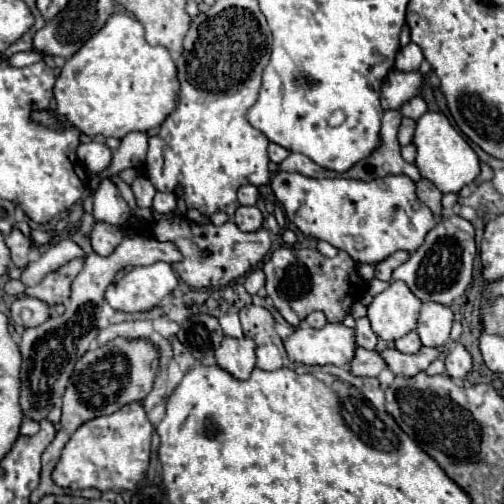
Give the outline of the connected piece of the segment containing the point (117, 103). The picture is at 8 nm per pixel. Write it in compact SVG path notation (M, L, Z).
M114 13L104 23L104 27L96 35L92 35L80 47L80 51L74 53L62 67L62 73L54 85L54 97L58 101L54 113L64 115L76 129L80 129L90 137L104 135L104 137L122 139L130 131L144 133L150 127L162 125L164 119L178 105L178 91L180 91L180 81L170 53L164 47L152 47L146 43L144 27L136 17L130 17L126 13Z

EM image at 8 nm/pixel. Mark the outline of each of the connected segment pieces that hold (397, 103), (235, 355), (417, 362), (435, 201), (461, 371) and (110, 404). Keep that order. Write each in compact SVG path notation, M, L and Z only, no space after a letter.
M392 69L382 83L382 107L400 109L412 97L420 95L424 77L420 71L398 71Z
M224 337L222 345L216 351L216 361L224 371L234 375L236 379L248 379L252 369L256 367L254 349L256 345L252 339Z
M422 347L418 353L412 355L404 355L396 349L386 349L382 353L388 369L394 375L404 375L404 377L414 377L420 371L426 371L426 367L440 355L438 349L430 349L430 347Z
M422 179L422 181L418 181L416 183L416 195L418 195L418 199L426 205L426 207L430 207L430 211L438 217L440 213L442 213L442 193L434 187L434 183L430 183L428 179Z
M456 343L454 351L446 357L446 373L452 379L466 379L466 375L472 371L472 355L464 349L462 343Z
M114 339L110 343L106 343L104 347L98 347L94 351L88 351L86 355L82 355L82 359L78 359L78 363L74 365L74 371L70 375L70 383L66 387L64 393L64 405L62 405L62 429L56 433L56 439L46 447L46 451L42 453L42 475L40 475L40 485L38 489L32 493L30 501L38 503L44 495L52 493L52 495L82 495L88 499L98 499L102 493L96 489L88 489L88 491L68 491L58 487L52 481L52 471L60 459L62 447L68 443L70 435L74 435L74 431L90 421L96 419L98 415L110 415L114 411L118 411L120 407L124 407L126 403L134 403L134 401L142 401L154 383L158 371L158 351L152 343L148 341L128 341L128 339Z

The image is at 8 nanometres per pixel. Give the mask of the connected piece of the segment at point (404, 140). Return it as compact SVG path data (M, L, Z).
M404 117L402 123L400 123L400 131L398 131L398 143L400 145L408 145L414 137L414 127L416 127L416 121L414 119L408 119Z

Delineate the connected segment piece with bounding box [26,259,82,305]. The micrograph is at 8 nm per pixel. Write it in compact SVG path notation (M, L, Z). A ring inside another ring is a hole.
M72 259L70 263L62 265L58 271L48 273L40 285L28 287L26 295L32 295L36 299L48 301L50 305L56 303L68 303L70 297L70 285L76 279L76 275L82 269L82 259Z

